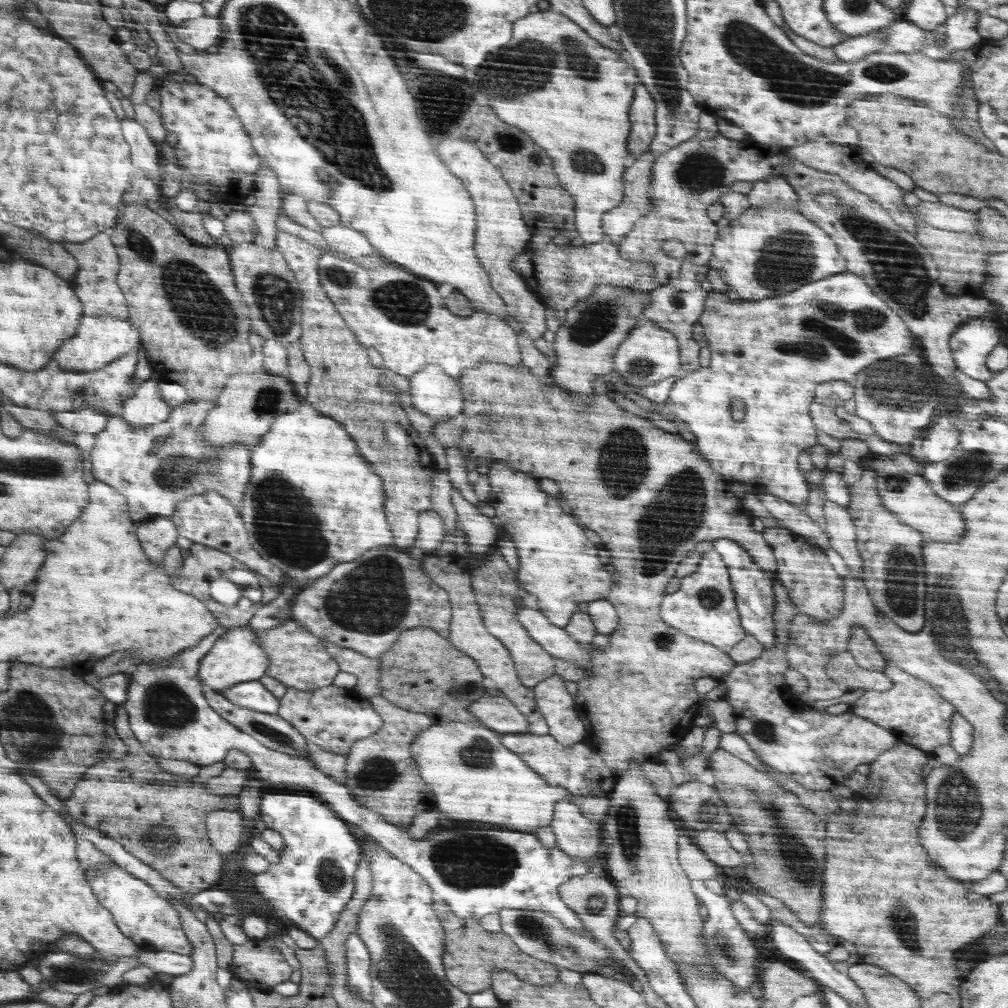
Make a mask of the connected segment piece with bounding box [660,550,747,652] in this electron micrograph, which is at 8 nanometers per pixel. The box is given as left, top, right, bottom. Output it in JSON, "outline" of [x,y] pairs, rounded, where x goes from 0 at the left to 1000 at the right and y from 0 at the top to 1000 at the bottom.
{"outline":[[[710,546],[700,548],[690,566],[679,571],[675,583],[659,592],[655,601],[659,618],[685,633],[707,639],[722,647],[741,630],[734,621],[733,605],[728,601],[728,588],[720,559],[714,550]]]}

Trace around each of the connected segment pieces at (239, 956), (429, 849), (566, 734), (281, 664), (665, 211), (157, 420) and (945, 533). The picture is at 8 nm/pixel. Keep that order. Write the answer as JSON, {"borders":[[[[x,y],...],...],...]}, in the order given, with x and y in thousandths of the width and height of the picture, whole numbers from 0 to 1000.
{"borders":[[[[246,932],[242,937],[231,938],[229,961],[235,969],[241,968],[249,977],[256,977],[265,981],[280,977],[284,972],[288,973],[288,966],[291,964],[276,941],[254,932]]],[[[215,623],[193,643],[183,644],[174,652],[141,658],[129,669],[130,676],[126,685],[126,695],[123,698],[130,708],[130,719],[135,730],[143,737],[150,749],[166,754],[183,754],[200,762],[221,756],[226,744],[239,744],[249,752],[249,756],[252,758],[251,766],[264,778],[264,781],[272,782],[272,784],[274,784],[274,780],[298,782],[313,788],[313,792],[321,793],[325,800],[329,800],[329,804],[333,804],[333,808],[337,808],[337,812],[355,819],[357,824],[370,830],[381,843],[387,844],[397,852],[397,855],[404,856],[405,859],[415,864],[429,882],[431,895],[442,895],[451,908],[458,911],[476,912],[482,907],[495,907],[498,902],[504,901],[535,903],[551,908],[560,919],[565,920],[566,923],[587,930],[575,913],[574,907],[568,904],[555,888],[555,879],[560,875],[565,874],[567,870],[584,866],[586,859],[584,854],[577,852],[571,854],[563,844],[556,843],[553,839],[543,841],[529,826],[500,822],[497,819],[448,819],[448,823],[444,823],[444,819],[440,819],[440,823],[437,823],[437,825],[431,822],[419,832],[409,832],[405,828],[403,820],[393,819],[392,816],[385,815],[379,808],[353,796],[343,778],[333,776],[330,771],[317,766],[310,760],[309,756],[262,740],[251,729],[238,724],[237,721],[222,713],[205,696],[203,683],[196,674],[195,667],[197,655],[202,653],[211,637],[224,626],[224,623]]],[[[556,670],[543,673],[530,680],[531,695],[535,705],[546,721],[546,728],[560,740],[567,740],[579,732],[579,716],[575,716],[569,694],[560,683],[560,674]]],[[[289,613],[274,623],[255,626],[257,637],[260,638],[265,653],[268,653],[268,661],[264,667],[266,671],[296,685],[313,685],[329,680],[331,671],[335,669],[335,658],[321,643],[320,636],[302,621]]],[[[713,134],[703,139],[686,138],[651,155],[645,190],[650,206],[631,219],[626,230],[614,240],[615,251],[627,260],[646,260],[655,285],[670,278],[677,262],[675,258],[659,252],[657,241],[660,238],[677,240],[681,246],[679,258],[700,264],[708,250],[707,240],[713,227],[698,208],[712,199],[728,181],[780,177],[790,161],[788,155],[783,154],[780,146],[749,141],[745,136],[730,140]]],[[[153,368],[152,372],[142,381],[139,385],[136,385],[135,391],[130,394],[129,397],[124,399],[122,413],[131,423],[145,425],[165,419],[172,410],[172,403],[167,401],[163,392],[160,390],[161,377],[159,373]]],[[[864,450],[862,460],[868,462],[872,472],[872,488],[881,507],[892,512],[897,520],[915,527],[924,538],[938,539],[938,536],[950,536],[956,530],[956,516],[947,500],[935,494],[925,486],[914,470],[903,470],[895,462],[879,451]]]]}

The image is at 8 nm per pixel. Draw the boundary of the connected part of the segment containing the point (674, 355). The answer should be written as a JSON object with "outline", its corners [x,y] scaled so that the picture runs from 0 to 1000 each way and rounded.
{"outline":[[[636,316],[623,335],[617,339],[609,355],[609,368],[621,375],[627,385],[640,384],[647,380],[670,374],[677,365],[677,356],[674,351],[674,338],[666,330],[651,320]]]}

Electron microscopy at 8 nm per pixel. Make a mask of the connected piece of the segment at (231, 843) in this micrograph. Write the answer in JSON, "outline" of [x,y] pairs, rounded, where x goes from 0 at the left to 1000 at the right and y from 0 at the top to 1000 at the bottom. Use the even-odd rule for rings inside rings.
{"outline":[[[213,804],[205,808],[205,827],[208,836],[215,844],[230,845],[236,841],[242,825],[242,817],[238,806]]]}

